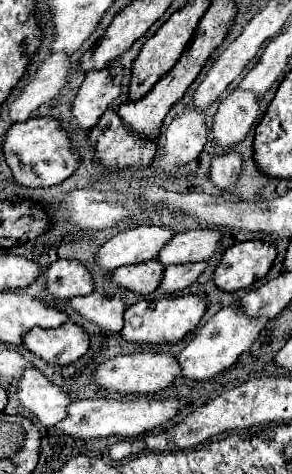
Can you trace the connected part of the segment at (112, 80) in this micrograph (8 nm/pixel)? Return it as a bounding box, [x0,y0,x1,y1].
[73,61,123,129]

